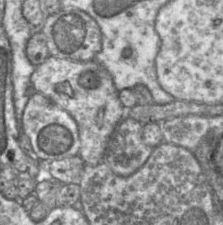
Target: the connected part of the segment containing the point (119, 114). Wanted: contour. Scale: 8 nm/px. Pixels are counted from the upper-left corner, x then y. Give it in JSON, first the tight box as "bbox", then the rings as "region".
{"bbox":[30,56,126,166],"region":[[[49,56],[35,68],[30,79],[37,93],[44,95],[76,121],[80,139],[78,156],[84,164],[96,166],[102,162],[113,132],[126,115],[119,91],[108,71],[96,60],[82,62]]]}

